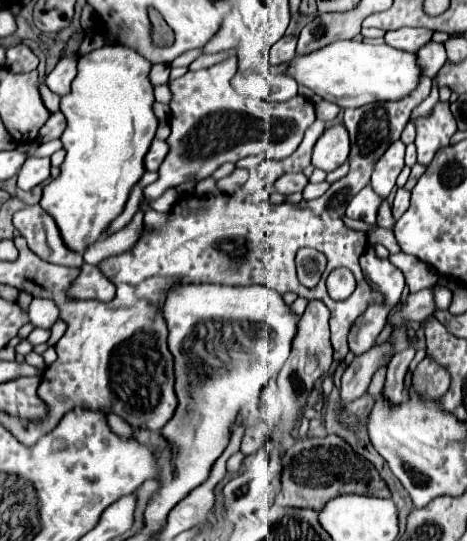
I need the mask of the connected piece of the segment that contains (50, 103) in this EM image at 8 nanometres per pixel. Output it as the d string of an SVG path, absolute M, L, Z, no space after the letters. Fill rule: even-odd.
M40 82L39 91L45 107L54 113L60 109L60 96L53 93L45 84Z

